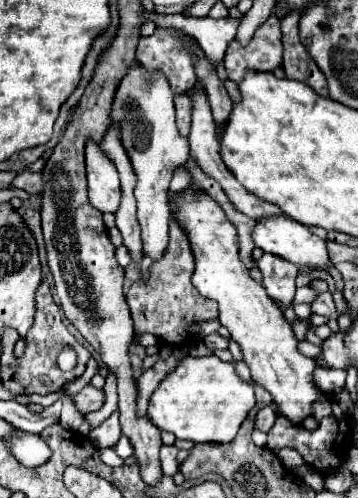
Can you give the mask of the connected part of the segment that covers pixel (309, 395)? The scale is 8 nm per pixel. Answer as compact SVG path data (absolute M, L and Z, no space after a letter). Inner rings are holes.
M193 189L173 195L171 201L177 205L173 217L187 229L197 259L193 273L195 289L203 297L219 303L219 323L227 327L231 339L241 345L243 359L251 369L251 381L271 393L279 415L287 417L293 425L301 425L305 417L313 415L313 403L321 399L321 391L313 383L317 363L299 353L297 339L283 311L271 301L265 287L251 279L249 269L241 263L237 229L225 217L219 203Z

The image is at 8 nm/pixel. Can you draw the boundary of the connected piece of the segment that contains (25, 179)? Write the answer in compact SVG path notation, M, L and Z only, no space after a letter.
M23 171L21 175L15 177L13 187L25 189L31 195L41 195L43 193L43 181L41 181L41 173L33 173L33 171Z

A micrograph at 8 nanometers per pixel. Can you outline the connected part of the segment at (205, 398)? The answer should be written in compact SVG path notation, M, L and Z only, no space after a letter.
M217 355L185 357L153 393L149 401L149 419L177 439L193 443L229 443L255 407L251 385L253 383L237 375L233 363L223 363Z

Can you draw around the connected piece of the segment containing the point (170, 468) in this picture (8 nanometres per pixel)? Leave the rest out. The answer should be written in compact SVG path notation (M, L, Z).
M163 445L161 447L161 467L165 475L175 475L179 471L179 463L177 463L177 447L175 445Z

